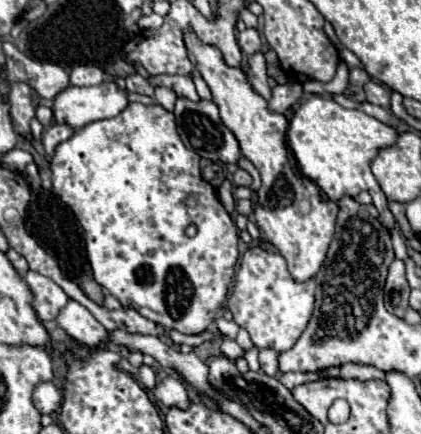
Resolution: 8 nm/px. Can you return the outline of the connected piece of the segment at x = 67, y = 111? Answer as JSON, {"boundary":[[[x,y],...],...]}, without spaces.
{"boundary":[[[105,80],[99,86],[71,86],[57,94],[53,114],[57,122],[65,122],[75,130],[89,122],[115,118],[129,106],[129,92],[119,88],[115,80]]]}

